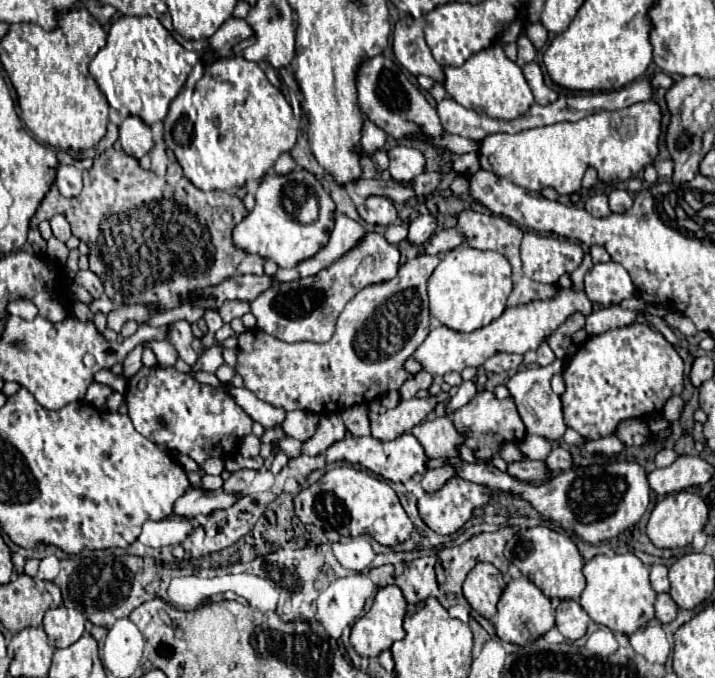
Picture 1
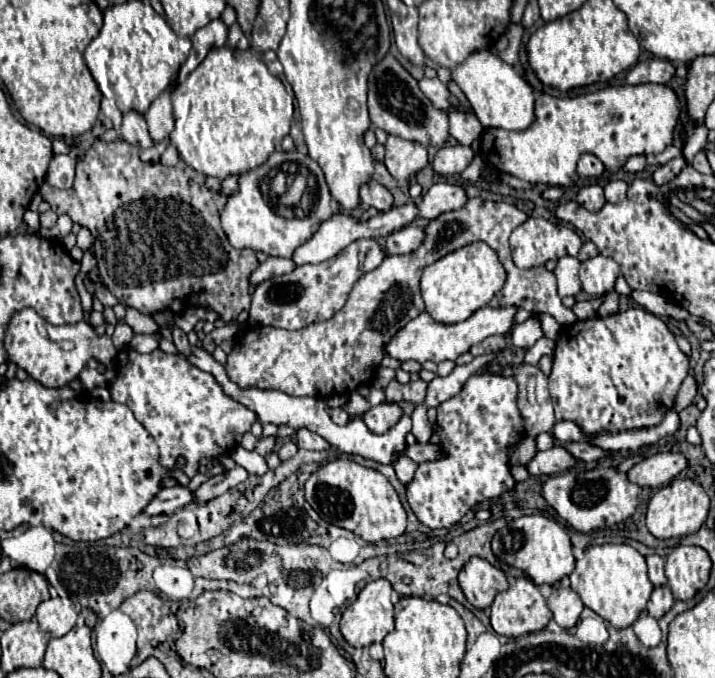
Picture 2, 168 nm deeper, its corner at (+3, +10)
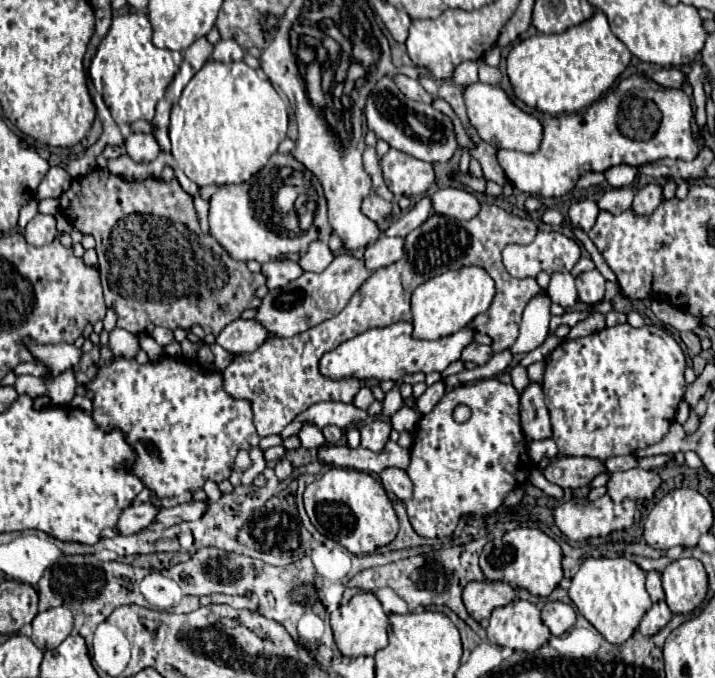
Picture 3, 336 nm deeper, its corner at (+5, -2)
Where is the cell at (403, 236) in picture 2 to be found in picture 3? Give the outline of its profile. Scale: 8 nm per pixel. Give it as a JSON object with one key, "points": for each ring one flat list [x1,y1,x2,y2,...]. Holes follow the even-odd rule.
{"points":[[381,236,375,244,369,244,365,248,365,254,363,254,365,266,373,272,377,268,383,268,383,266,397,262,403,256,403,242,405,242,403,238]]}

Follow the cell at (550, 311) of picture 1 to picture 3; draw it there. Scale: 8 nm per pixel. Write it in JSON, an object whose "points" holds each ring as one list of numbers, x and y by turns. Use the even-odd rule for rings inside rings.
{"points":[[395,322,391,326,383,328,371,328,343,344,339,344,335,350,323,354,319,360,319,372,323,376,329,376,331,380,341,378,357,378,357,380,371,380,377,378,377,382,385,380,401,380,405,374,413,372,443,372,451,362,459,360,461,350,473,342,471,328,463,328,451,336,443,336,439,340,417,340,411,338,413,326,409,322]]}

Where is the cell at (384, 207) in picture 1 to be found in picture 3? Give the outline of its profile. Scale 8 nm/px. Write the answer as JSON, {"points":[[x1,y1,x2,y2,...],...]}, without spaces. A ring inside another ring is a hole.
{"points":[[371,194,363,200,363,214,369,216,373,222,379,222,379,220,385,220,389,214,391,214,391,202,383,200,381,196,377,194]]}

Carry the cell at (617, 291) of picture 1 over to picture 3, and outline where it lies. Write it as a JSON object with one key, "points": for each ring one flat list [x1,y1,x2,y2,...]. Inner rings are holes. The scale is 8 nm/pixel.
{"points":[[597,270,583,272,581,276,577,276,577,292,579,300,585,304,601,302,605,296,605,278]]}

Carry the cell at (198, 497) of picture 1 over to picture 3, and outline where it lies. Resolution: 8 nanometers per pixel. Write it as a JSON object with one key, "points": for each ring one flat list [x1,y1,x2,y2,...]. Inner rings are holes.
{"points":[[151,502,139,504,139,506,129,506,119,514,117,520,117,530,123,536,137,534,153,524,153,516,157,514,157,508]]}

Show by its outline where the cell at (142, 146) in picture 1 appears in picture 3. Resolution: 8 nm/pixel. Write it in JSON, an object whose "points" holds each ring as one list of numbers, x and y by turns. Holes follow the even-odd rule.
{"points":[[129,134,125,140,125,152,135,162,151,162,161,152,153,134]]}

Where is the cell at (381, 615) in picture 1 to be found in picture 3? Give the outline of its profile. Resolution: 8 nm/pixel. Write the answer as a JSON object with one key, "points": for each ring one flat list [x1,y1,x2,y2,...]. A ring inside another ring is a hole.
{"points":[[373,592,355,594,347,604,341,604,335,612,331,612,331,628,335,634,335,644,339,652,347,658,357,656,373,656,377,650,387,646,387,614,381,608,381,602]]}

